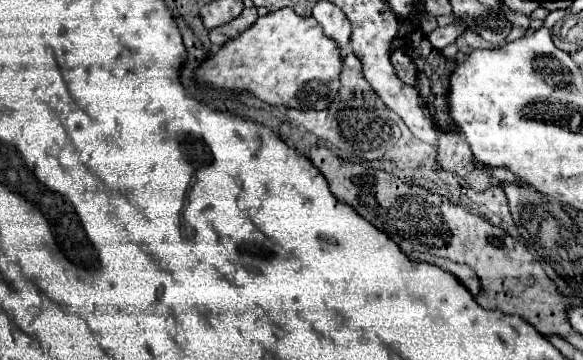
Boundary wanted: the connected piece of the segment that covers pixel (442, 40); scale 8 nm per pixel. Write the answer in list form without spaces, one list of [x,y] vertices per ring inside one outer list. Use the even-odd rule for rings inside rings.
[[[454,16],[454,22],[452,22],[452,24],[448,24],[448,26],[444,26],[444,28],[436,28],[434,32],[428,34],[428,40],[432,42],[434,48],[440,50],[440,48],[446,48],[446,46],[454,44],[456,38],[466,32],[466,28],[468,28],[468,26],[464,26],[464,22],[460,22],[460,18]]]

